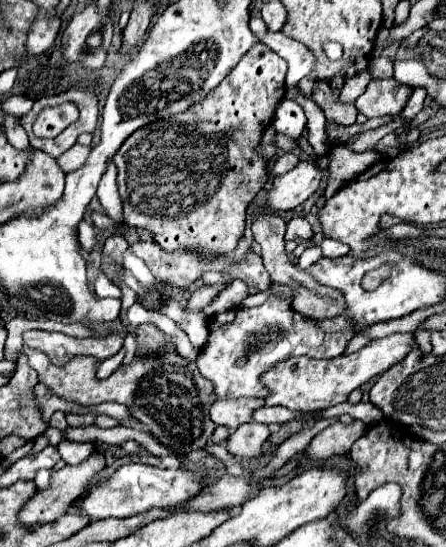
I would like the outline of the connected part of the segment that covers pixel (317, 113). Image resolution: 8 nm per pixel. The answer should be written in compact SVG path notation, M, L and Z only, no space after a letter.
M290 89L290 91L286 93L286 97L294 99L296 103L300 103L300 107L304 109L306 119L308 119L308 125L306 125L306 129L308 129L308 141L310 141L310 145L314 147L316 155L320 155L320 157L322 157L322 155L326 155L326 153L328 153L326 117L324 117L324 113L320 111L320 107L318 107L314 101L304 99L304 97L300 97L298 93L300 93L298 89Z

